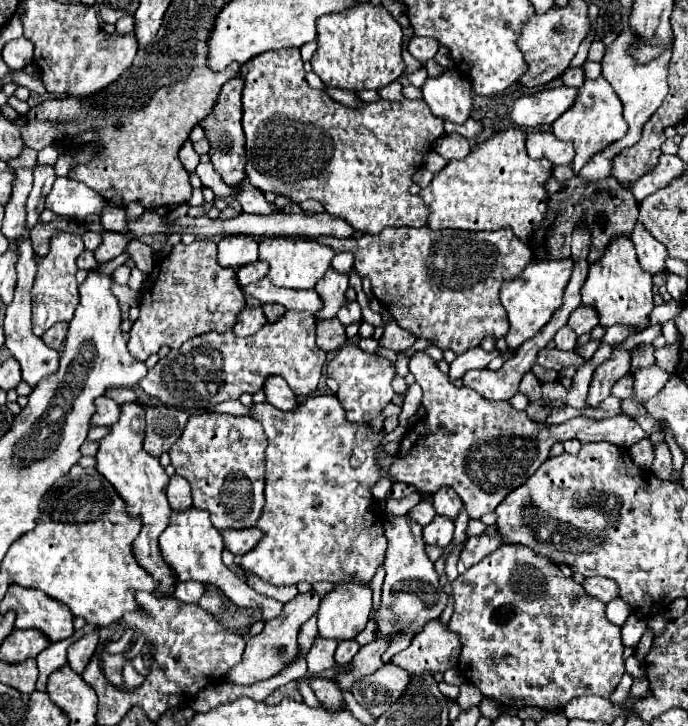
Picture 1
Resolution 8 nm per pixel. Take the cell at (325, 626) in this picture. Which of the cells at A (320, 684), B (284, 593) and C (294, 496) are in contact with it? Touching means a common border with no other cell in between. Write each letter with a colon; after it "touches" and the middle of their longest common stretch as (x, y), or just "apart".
A: apart
B: apart
C: touches (351, 581)

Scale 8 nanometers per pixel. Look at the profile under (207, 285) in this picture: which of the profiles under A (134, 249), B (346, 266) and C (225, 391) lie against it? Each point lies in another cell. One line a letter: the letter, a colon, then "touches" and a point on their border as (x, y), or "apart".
A: touches (152, 268)
B: apart
C: touches (203, 333)

